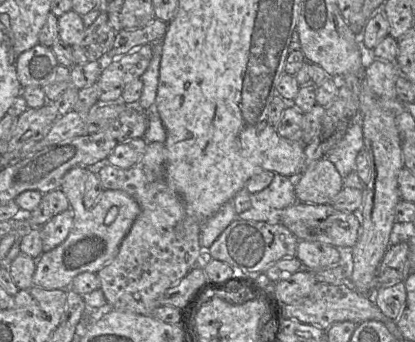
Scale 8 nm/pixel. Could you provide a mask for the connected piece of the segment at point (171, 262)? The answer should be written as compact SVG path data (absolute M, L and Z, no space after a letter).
M148 143L145 154L139 162L128 169L121 169L108 163L96 168L101 184L106 190L121 190L130 195L140 206L140 213L129 232L122 240L116 256L97 272L107 306L114 310L140 315L152 315L160 305L160 296L175 286L194 268L200 256L201 225L196 218L187 214L179 195L166 181L166 149L164 143Z

